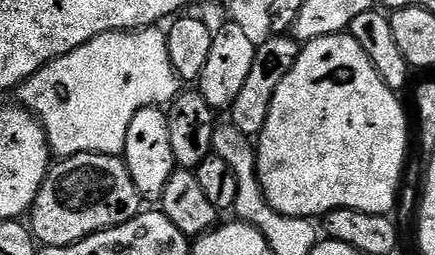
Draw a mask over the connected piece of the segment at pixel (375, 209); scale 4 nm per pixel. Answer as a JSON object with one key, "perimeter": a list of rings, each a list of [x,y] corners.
{"perimeter":[[[349,33],[312,38],[305,45],[299,49],[296,64],[286,73],[280,88],[276,90],[276,96],[270,106],[269,118],[256,142],[256,173],[258,181],[262,183],[262,191],[266,193],[266,199],[272,204],[272,208],[293,218],[318,220],[333,210],[359,210],[369,214],[389,215],[390,209],[398,202],[398,185],[402,182],[402,169],[406,166],[406,149],[410,146],[410,138],[412,142],[412,126],[411,123],[410,126],[406,123],[406,110],[398,99],[401,97],[390,90],[388,84],[384,84],[372,60],[368,60],[364,48],[360,48],[360,44],[356,44],[356,40],[351,38]]]}

